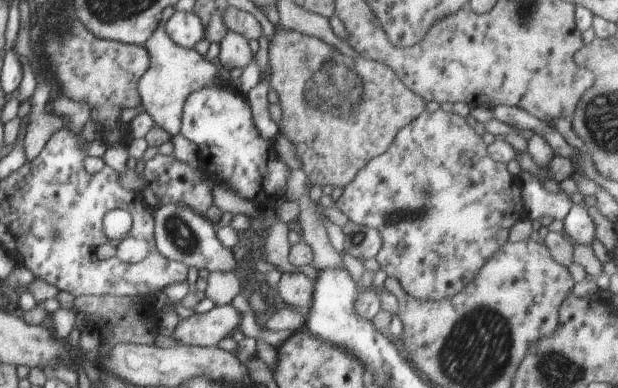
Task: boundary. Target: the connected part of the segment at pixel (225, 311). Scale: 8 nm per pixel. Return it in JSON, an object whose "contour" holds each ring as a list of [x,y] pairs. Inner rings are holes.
{"contour":[[[232,304],[215,305],[206,314],[194,314],[176,326],[172,335],[182,345],[216,347],[240,328],[242,316]]]}

